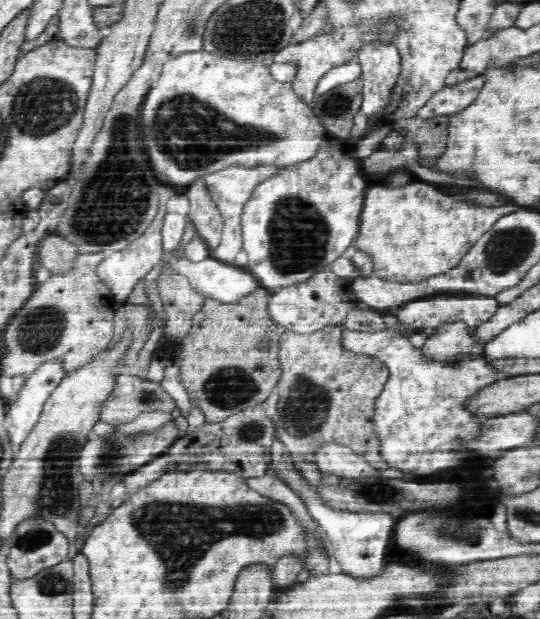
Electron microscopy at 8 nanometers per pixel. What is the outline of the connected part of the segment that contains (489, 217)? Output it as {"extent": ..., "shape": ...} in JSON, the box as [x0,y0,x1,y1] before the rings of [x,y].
{"extent":[350,181,520,283],"shape":[[[423,181],[397,189],[376,183],[369,188],[369,200],[360,218],[360,232],[350,252],[357,248],[369,252],[374,277],[389,282],[420,283],[455,267],[499,218],[520,209],[517,204],[497,208],[463,204],[442,193],[438,185]]]}

